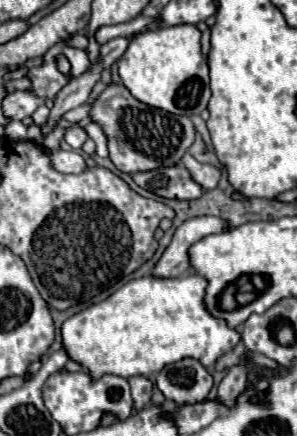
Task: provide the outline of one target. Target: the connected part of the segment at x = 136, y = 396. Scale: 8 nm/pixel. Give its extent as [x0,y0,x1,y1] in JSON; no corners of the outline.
[129,376,153,412]

